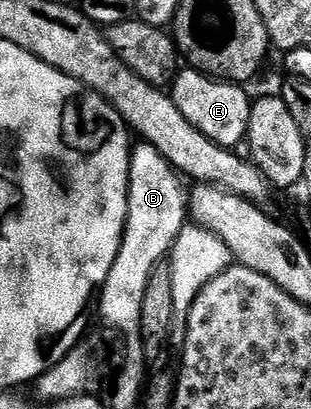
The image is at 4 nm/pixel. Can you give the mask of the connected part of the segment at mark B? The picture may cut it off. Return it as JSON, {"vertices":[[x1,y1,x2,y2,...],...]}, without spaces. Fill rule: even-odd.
{"vertices":[[134,144,129,158,129,202,127,203,127,219,125,234,121,237,119,255,107,275,105,284,99,290,101,297,101,317,109,325,125,332,125,341,131,348,140,350,141,340,141,308,143,307,143,291,147,287,147,279,154,269,166,260,172,250,177,236,187,225,187,189,181,186,182,174,175,168,174,162,161,154,156,144]]}

